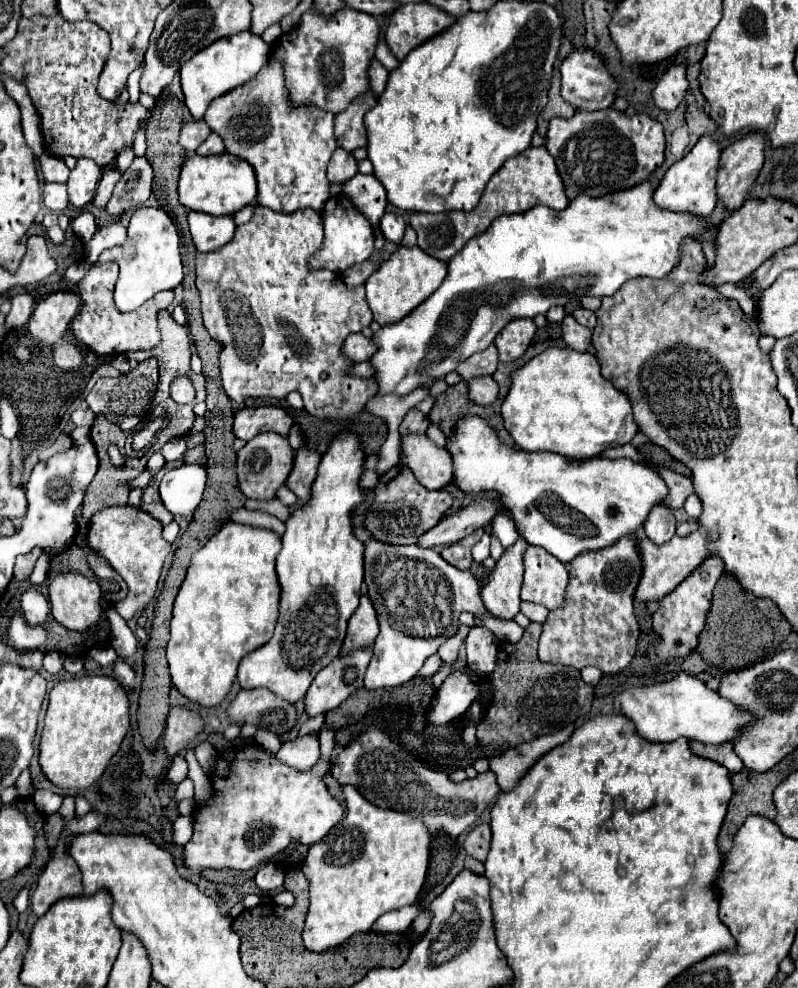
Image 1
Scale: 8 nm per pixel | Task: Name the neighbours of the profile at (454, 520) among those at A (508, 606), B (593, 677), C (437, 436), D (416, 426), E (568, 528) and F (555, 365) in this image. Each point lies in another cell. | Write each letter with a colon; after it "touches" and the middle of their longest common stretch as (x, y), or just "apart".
A: apart
B: apart
C: apart
D: apart
E: touches (501, 504)
F: apart

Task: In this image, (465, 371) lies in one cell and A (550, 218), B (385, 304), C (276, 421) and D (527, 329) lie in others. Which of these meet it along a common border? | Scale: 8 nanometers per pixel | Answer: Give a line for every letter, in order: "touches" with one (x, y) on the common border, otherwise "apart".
A: touches (472, 354)
B: apart
C: apart
D: touches (497, 351)

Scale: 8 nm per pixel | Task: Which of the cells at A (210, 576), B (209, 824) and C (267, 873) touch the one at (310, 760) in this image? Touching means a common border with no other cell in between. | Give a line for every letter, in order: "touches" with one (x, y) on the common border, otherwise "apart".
A: apart
B: touches (292, 766)
C: apart

